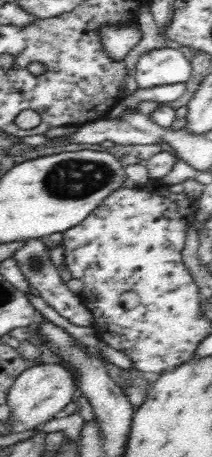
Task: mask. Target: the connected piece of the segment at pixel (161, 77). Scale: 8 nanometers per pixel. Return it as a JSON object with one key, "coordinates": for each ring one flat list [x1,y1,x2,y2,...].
{"coordinates":[[167,47,143,53,133,69,138,88,182,83,195,71,180,50]]}

